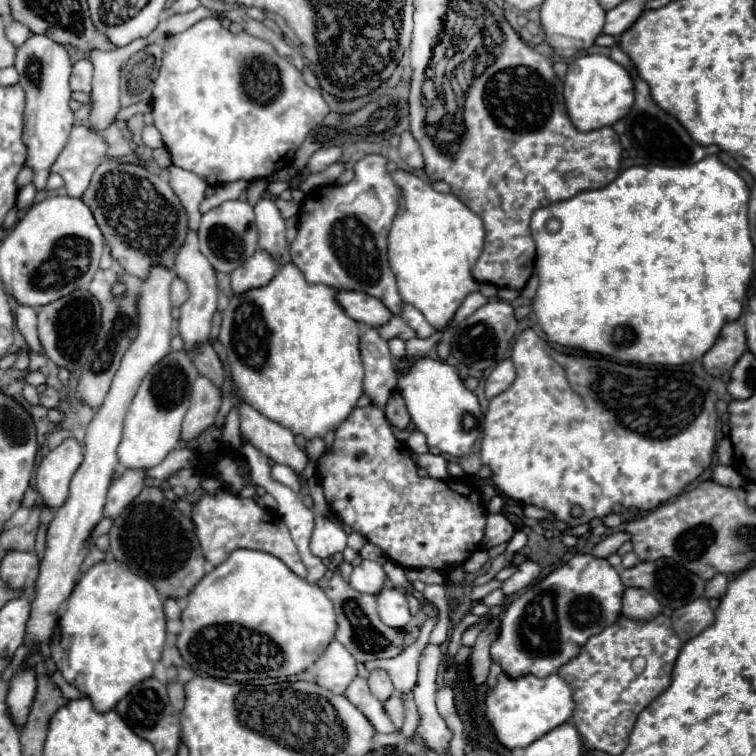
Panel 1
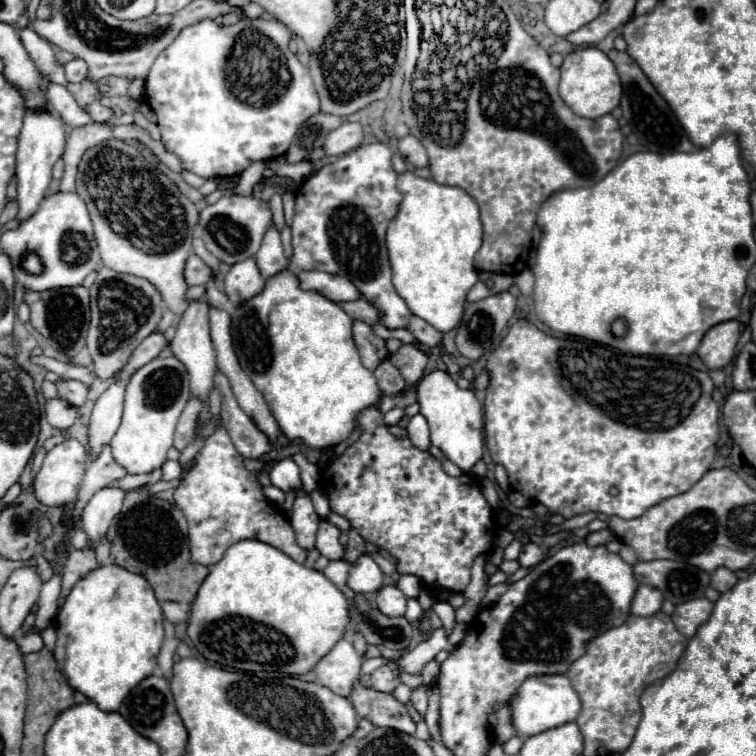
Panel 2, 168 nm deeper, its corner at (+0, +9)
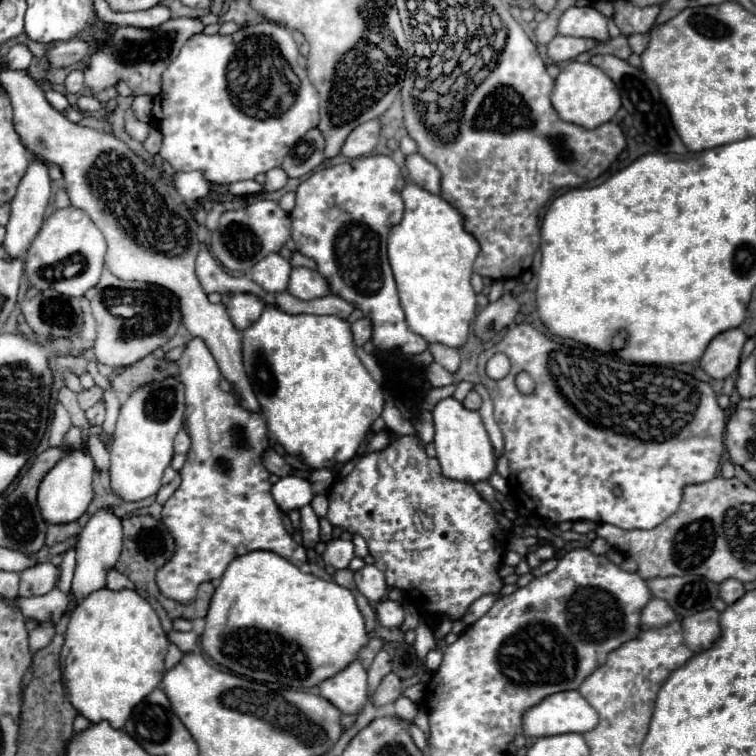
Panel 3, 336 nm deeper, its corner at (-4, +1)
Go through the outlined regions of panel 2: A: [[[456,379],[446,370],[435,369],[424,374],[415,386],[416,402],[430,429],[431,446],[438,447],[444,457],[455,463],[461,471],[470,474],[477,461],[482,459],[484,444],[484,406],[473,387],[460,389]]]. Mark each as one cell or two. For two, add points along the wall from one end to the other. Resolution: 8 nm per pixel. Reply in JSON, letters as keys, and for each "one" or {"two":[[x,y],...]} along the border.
{"A":"one"}

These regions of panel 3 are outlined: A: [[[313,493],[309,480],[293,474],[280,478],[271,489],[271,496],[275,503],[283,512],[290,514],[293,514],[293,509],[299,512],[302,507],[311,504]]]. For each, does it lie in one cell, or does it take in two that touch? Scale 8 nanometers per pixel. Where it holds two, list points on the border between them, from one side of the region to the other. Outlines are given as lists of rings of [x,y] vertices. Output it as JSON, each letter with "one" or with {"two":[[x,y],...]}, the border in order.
{"A":"one"}

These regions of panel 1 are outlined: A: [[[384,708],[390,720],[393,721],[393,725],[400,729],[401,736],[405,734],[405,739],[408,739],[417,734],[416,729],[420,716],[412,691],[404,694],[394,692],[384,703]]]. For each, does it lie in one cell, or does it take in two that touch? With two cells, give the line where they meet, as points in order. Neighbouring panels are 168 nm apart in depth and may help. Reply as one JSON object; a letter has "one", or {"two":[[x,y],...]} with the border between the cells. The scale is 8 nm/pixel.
{"A":{"two":[[398,693],[397,695],[403,702],[405,709],[405,718],[401,729]]}}

